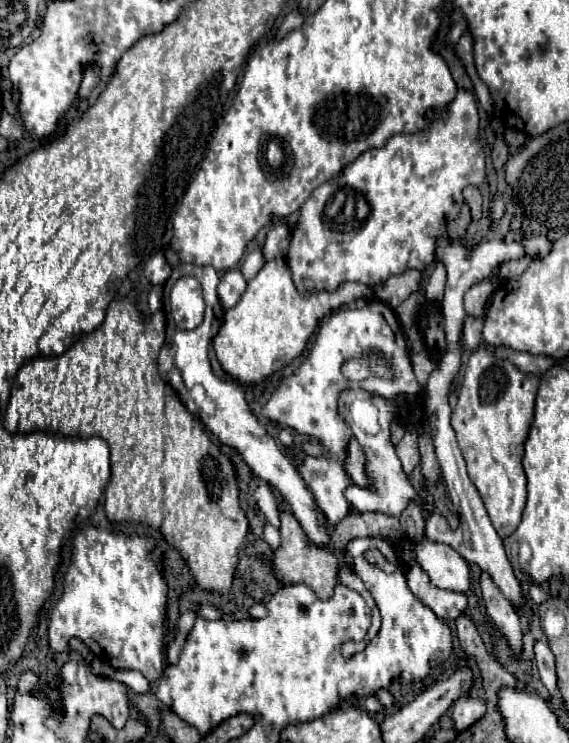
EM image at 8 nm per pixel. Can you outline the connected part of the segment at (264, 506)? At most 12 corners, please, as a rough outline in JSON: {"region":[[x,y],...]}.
{"region":[[268,483],[254,489],[260,511],[274,527],[280,525],[278,503]]}

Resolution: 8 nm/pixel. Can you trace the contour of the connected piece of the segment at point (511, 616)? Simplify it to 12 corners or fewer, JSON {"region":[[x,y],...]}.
{"region":[[482,573],[482,597],[488,615],[522,659],[522,627],[516,611],[500,589]]}

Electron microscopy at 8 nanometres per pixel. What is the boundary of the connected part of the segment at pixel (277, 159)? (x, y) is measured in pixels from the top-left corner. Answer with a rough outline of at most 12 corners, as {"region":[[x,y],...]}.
{"region":[[276,139],[266,147],[266,161],[278,167],[284,159],[282,147]]}

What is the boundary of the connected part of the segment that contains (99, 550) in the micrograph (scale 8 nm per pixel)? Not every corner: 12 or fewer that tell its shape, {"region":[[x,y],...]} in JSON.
{"region":[[76,535],[48,637],[148,681],[168,585],[146,537]]}

